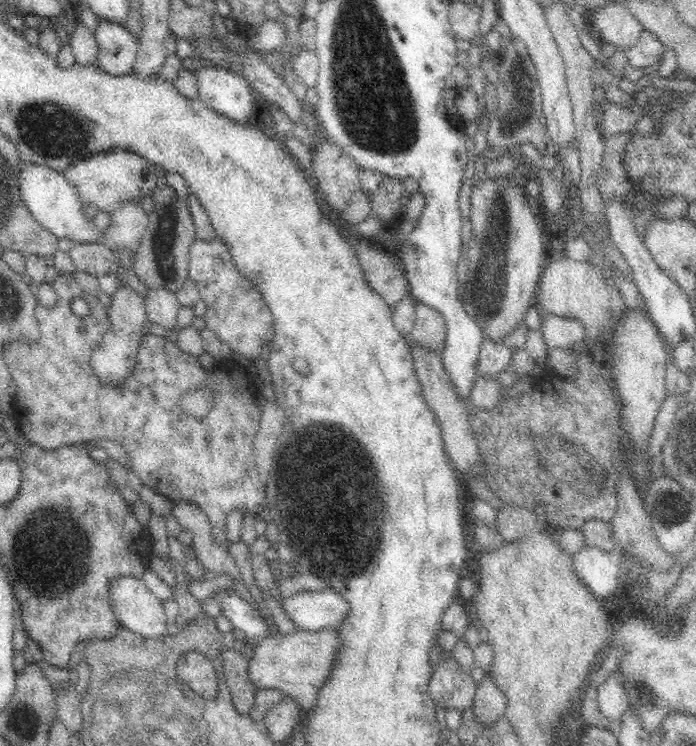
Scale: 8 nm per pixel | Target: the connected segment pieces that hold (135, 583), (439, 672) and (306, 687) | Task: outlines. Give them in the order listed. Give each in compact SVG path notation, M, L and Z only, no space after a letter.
M120 575L112 577L107 584L107 593L112 600L111 607L113 613L116 614L118 626L146 639L163 635L166 632L166 616L162 600L149 590L141 578L134 575Z
M446 657L433 667L427 693L436 705L464 710L472 706L476 687L469 673L454 659Z
M335 628L308 631L295 630L288 634L276 632L268 638L257 640L252 648L252 658L247 659L247 677L253 689L279 690L292 697L300 706L310 710L320 686L329 675L331 664L339 649L340 636Z

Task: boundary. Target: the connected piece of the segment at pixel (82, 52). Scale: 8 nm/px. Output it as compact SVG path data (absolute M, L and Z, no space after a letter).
M81 19L76 30L71 33L67 42L71 46L73 54L73 64L83 66L83 68L93 68L101 70L100 61L98 61L98 47L94 35L85 27Z

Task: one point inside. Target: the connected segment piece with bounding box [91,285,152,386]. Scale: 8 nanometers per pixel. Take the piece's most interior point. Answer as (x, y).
(112, 361)

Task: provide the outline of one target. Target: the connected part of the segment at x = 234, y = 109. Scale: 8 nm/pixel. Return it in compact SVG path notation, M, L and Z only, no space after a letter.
M219 67L192 71L198 79L199 100L216 114L236 123L247 124L255 109L255 96L240 75Z

